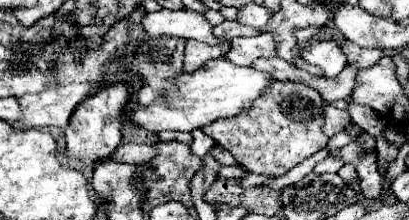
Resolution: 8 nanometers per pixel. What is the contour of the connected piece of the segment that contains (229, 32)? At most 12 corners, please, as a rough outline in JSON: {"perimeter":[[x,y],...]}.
{"perimeter":[[223,21],[213,29],[223,41],[257,35],[257,29],[243,27],[237,21]]}

